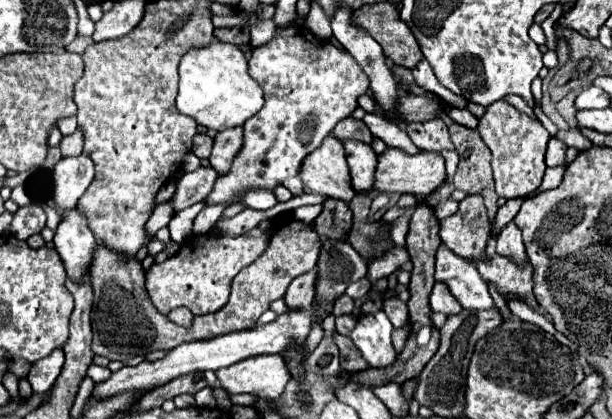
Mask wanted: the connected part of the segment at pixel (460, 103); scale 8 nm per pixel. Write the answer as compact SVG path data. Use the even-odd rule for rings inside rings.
M425 59L413 69L413 77L415 77L415 83L417 83L421 89L425 89L427 93L435 93L435 95L439 95L441 99L445 99L447 103L453 103L453 105L457 105L457 107L461 107L461 109L467 105L465 99L455 97L451 91L447 91L445 87L441 87L441 83L437 83L437 77L433 75L433 69L429 67L429 63L425 63Z

